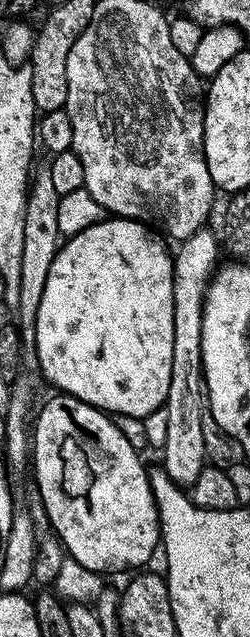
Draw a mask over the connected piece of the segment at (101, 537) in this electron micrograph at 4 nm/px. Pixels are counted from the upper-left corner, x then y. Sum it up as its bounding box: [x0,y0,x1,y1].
[33,395,161,575]

